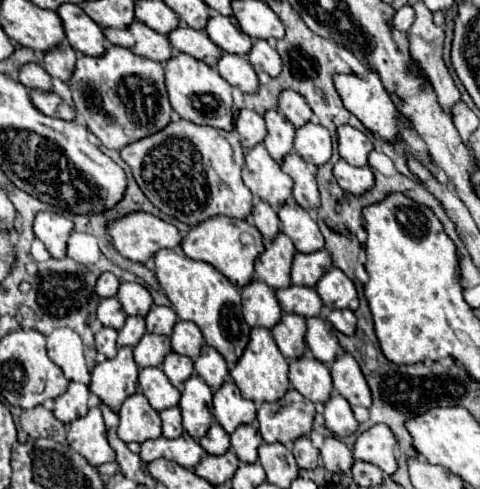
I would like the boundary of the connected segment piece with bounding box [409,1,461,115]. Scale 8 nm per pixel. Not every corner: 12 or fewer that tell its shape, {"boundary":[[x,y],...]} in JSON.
{"boundary":[[419,1],[409,29],[419,61],[445,113],[461,101],[443,61],[445,29]]}

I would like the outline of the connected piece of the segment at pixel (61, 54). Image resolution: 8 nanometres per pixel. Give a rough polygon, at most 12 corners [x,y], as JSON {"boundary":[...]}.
{"boundary":[[67,41],[43,53],[49,75],[67,83],[73,73],[75,49]]}

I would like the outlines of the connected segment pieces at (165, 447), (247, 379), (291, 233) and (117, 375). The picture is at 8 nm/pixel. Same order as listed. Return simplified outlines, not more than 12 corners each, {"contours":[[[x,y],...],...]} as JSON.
{"contours":[[[187,433],[177,439],[141,443],[139,457],[149,463],[165,457],[185,469],[195,467],[203,447]],[[253,327],[229,371],[249,401],[277,401],[289,389],[287,359]],[[295,199],[279,211],[281,231],[301,253],[323,249],[323,235]],[[133,349],[91,371],[89,391],[113,413],[137,391]]]}

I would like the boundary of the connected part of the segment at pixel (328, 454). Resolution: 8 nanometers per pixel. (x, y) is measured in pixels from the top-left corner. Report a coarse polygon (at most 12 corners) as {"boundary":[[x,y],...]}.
{"boundary":[[327,437],[321,459],[327,471],[347,473],[351,449],[337,437]]}

